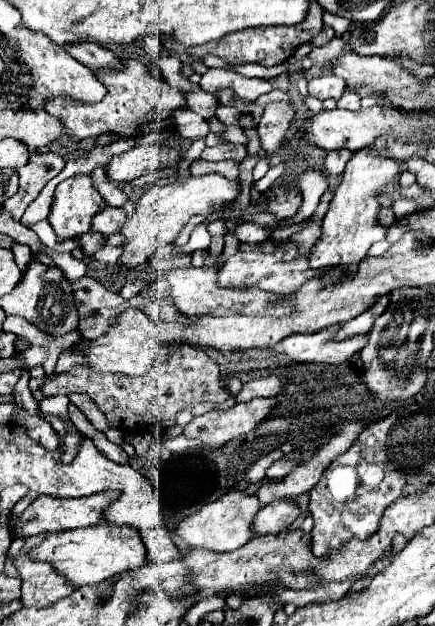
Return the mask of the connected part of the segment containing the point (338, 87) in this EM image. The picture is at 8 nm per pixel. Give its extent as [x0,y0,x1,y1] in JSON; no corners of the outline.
[308,73,346,101]

